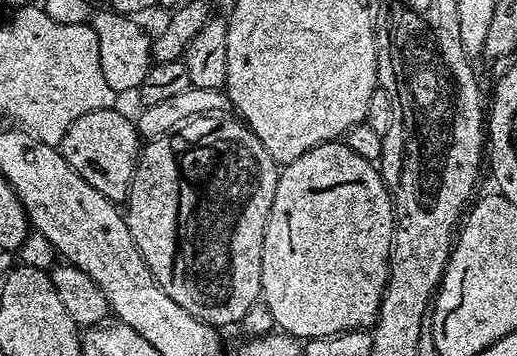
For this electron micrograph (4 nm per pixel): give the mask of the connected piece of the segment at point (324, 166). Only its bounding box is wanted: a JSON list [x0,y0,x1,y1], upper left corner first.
[261,140,395,339]

